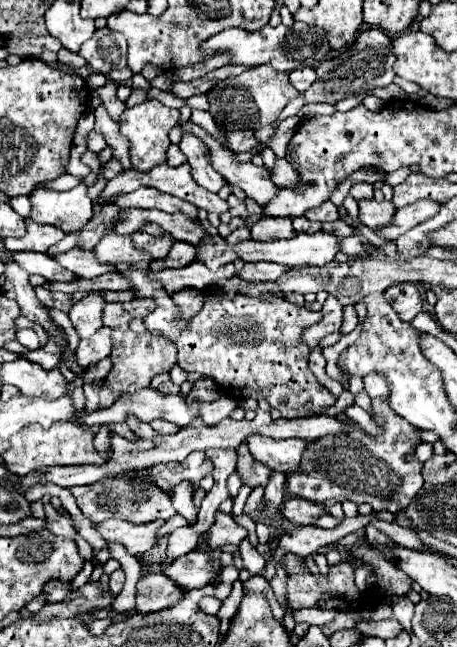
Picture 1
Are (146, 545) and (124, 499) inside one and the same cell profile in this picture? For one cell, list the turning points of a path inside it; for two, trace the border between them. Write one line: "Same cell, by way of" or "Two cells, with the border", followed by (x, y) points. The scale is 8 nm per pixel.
Two cells, with the border (95, 526), (109, 518), (118, 518), (133, 524), (146, 524), (158, 519), (166, 521)

